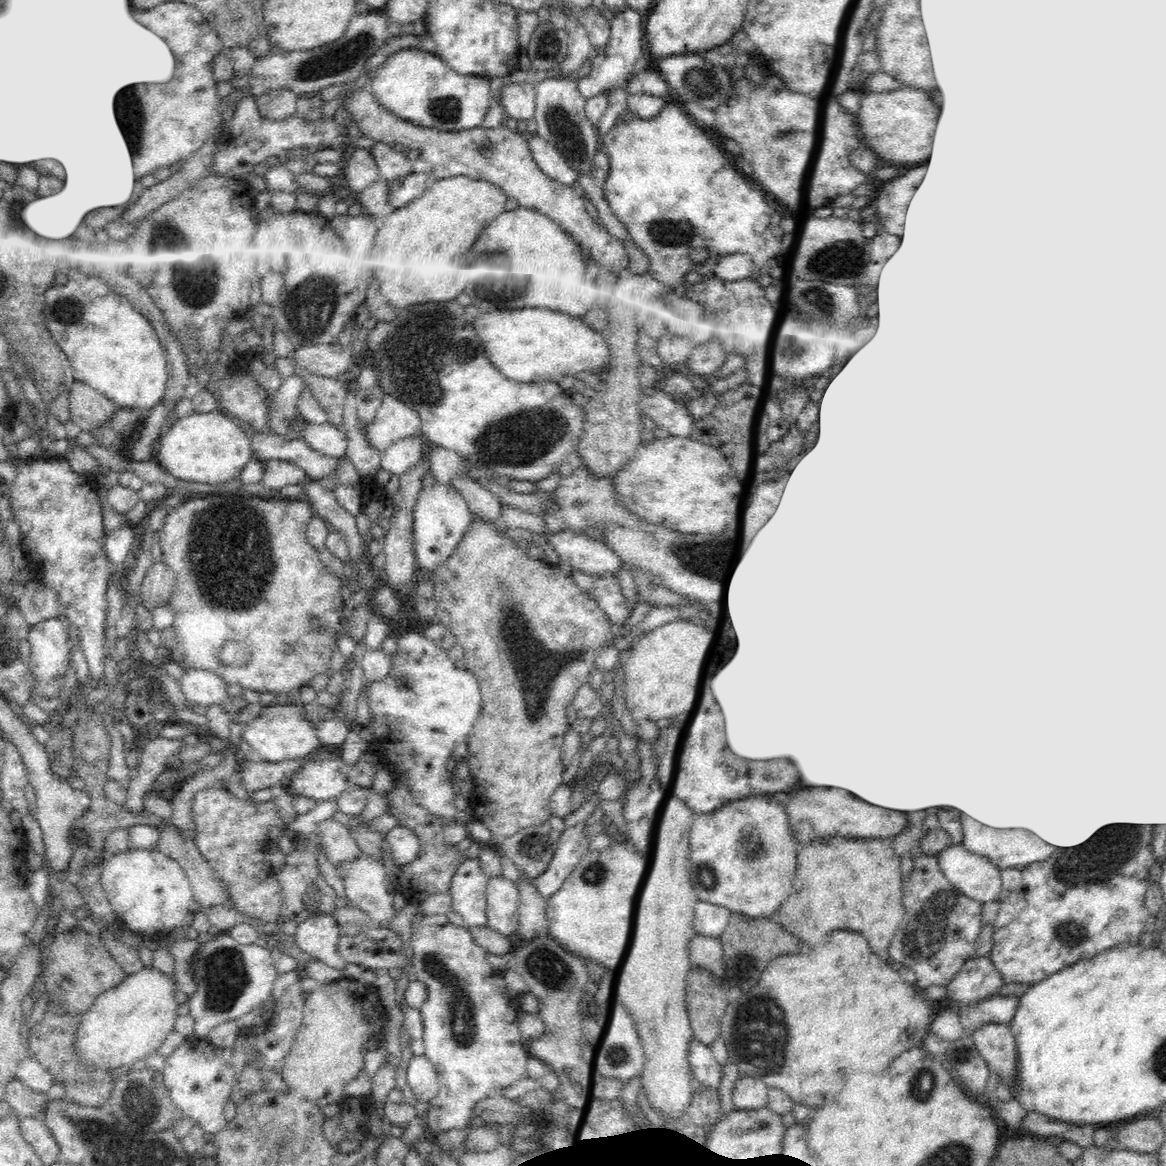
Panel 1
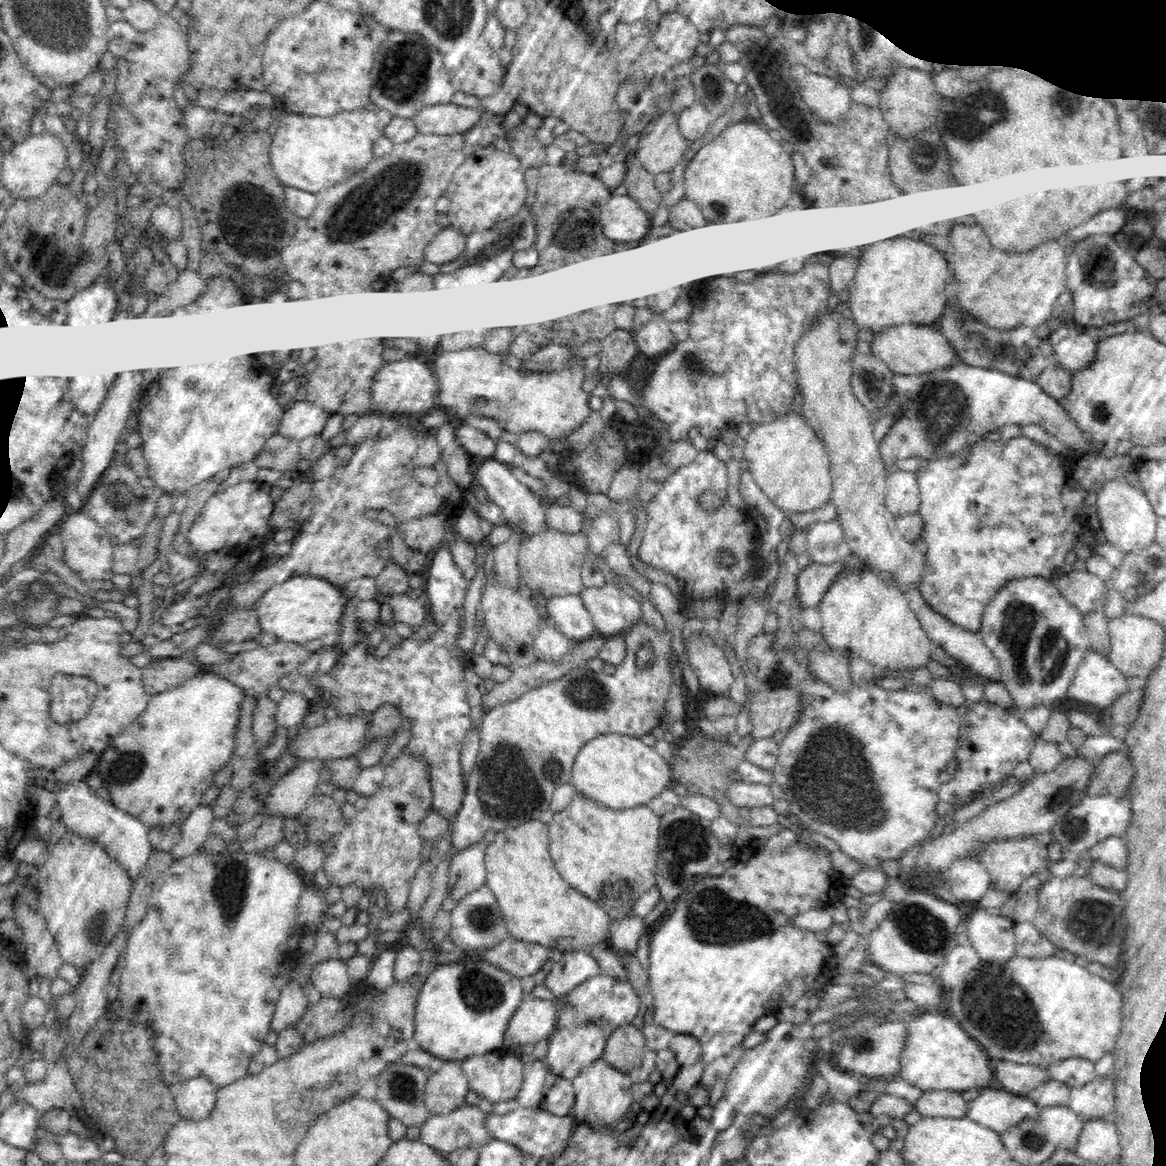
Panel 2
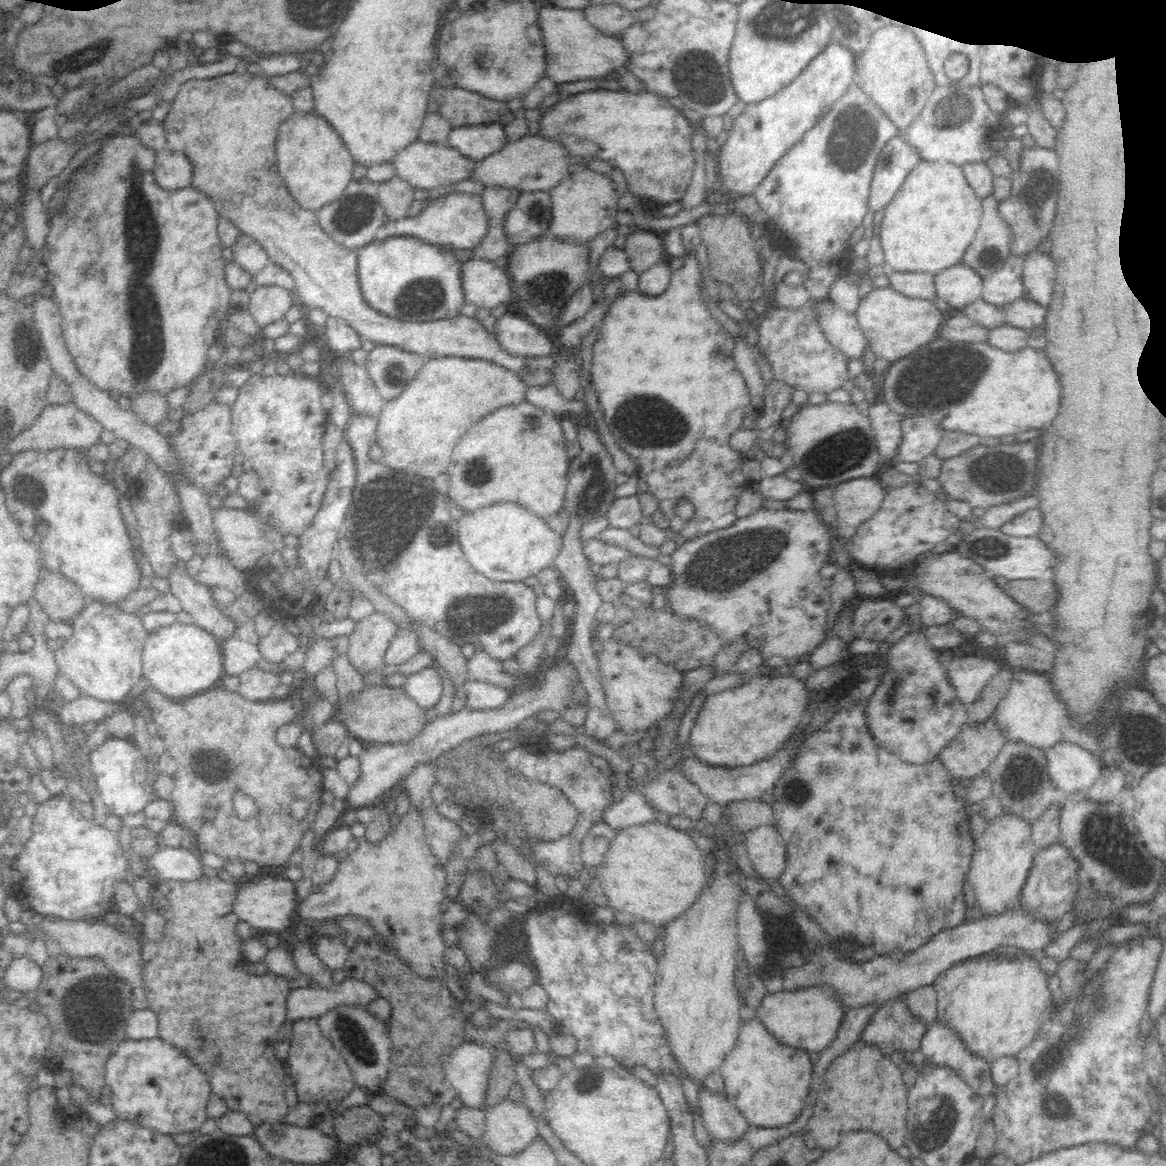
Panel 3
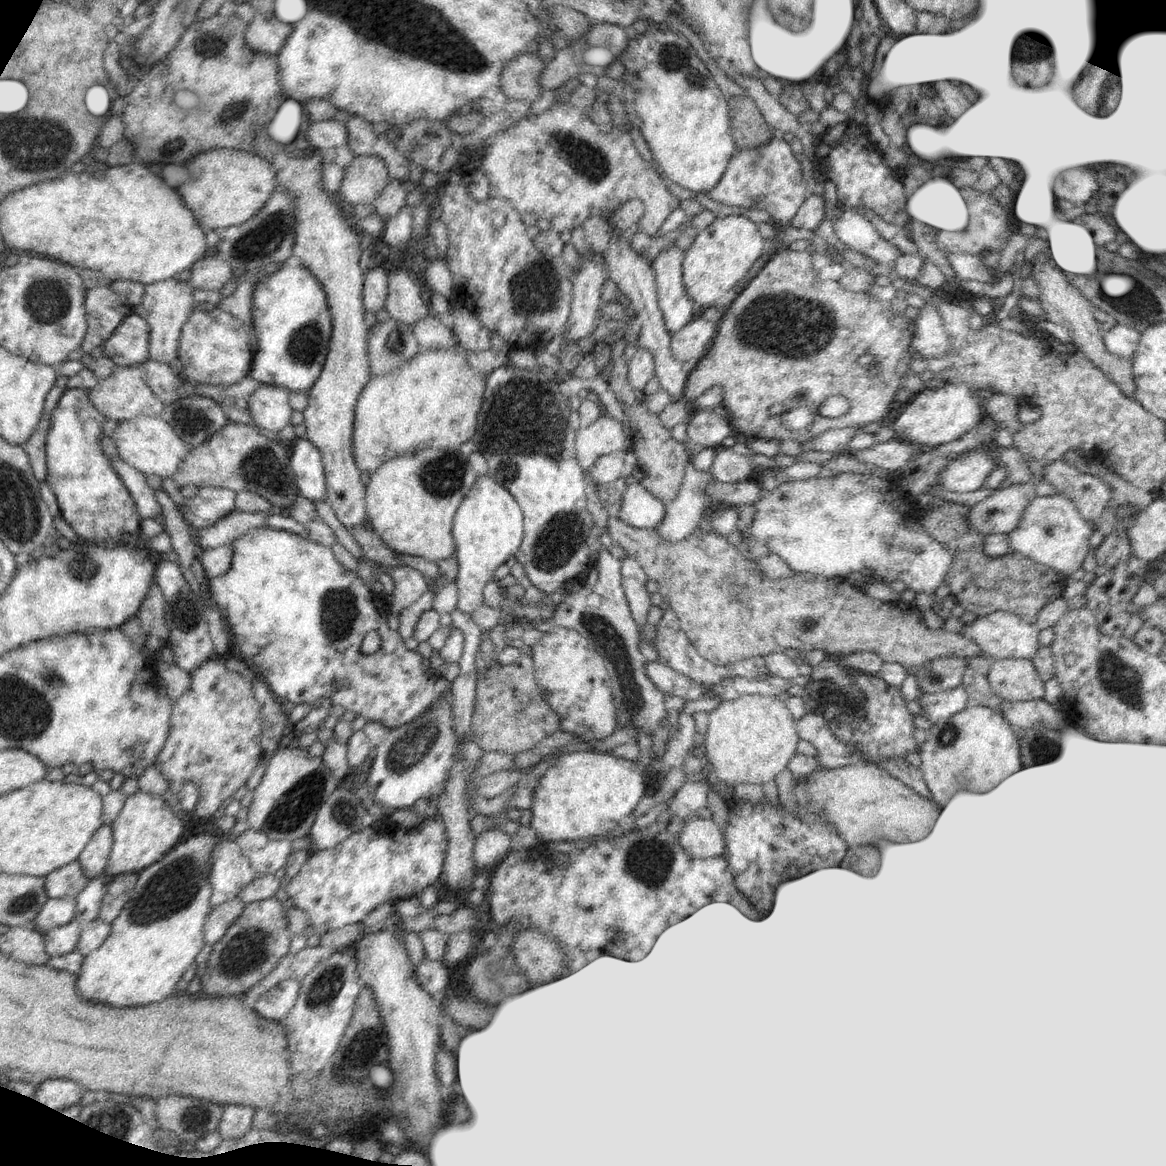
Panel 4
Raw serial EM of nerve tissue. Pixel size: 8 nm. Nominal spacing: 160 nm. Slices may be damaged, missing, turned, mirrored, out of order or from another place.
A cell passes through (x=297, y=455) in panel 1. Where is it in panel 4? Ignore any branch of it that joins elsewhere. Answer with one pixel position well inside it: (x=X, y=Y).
(x=676, y=311)

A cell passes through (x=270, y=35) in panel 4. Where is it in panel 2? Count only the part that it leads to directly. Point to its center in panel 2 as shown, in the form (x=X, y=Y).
(x=196, y=1100)

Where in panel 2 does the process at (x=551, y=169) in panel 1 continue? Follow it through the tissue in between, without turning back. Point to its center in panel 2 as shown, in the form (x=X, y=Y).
(x=575, y=967)

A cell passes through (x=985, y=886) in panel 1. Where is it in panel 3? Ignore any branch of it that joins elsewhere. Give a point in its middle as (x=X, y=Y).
(x=940, y=1045)

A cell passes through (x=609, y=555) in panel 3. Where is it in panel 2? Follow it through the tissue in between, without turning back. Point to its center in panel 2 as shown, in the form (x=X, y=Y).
(x=745, y=795)

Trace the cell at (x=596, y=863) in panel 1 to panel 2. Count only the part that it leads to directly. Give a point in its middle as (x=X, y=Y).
(x=739, y=179)

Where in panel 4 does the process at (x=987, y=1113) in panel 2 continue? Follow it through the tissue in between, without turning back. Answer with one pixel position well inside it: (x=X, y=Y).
(x=61, y=883)

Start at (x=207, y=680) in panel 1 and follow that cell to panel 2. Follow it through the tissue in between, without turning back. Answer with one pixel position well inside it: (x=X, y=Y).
(x=301, y=420)

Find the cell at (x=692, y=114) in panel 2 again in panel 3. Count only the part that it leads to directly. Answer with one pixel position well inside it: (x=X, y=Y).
(x=533, y=1165)

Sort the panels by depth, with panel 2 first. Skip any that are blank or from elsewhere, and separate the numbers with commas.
2, 3, 4, 1

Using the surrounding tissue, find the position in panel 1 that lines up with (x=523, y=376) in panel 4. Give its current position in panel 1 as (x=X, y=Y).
(x=374, y=327)

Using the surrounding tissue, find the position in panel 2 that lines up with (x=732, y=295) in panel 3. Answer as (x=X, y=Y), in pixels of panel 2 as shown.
(x=768, y=1053)

